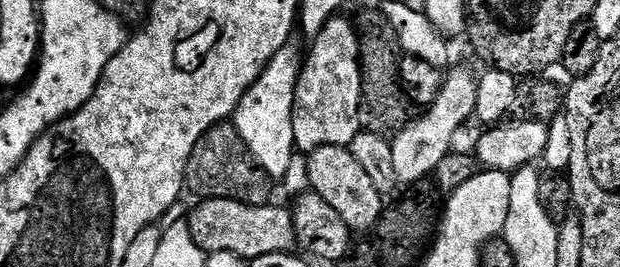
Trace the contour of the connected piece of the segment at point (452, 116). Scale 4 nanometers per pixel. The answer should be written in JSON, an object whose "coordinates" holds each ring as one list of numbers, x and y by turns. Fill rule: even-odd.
{"coordinates":[[451,70,443,78,440,97,436,97,434,104,425,108,424,113,419,114,403,131,393,136,392,161,399,184,413,185,433,176,440,161,443,161,455,146,453,143,454,138,458,135,458,130,474,115,479,76,473,75,470,71,453,71]]}

